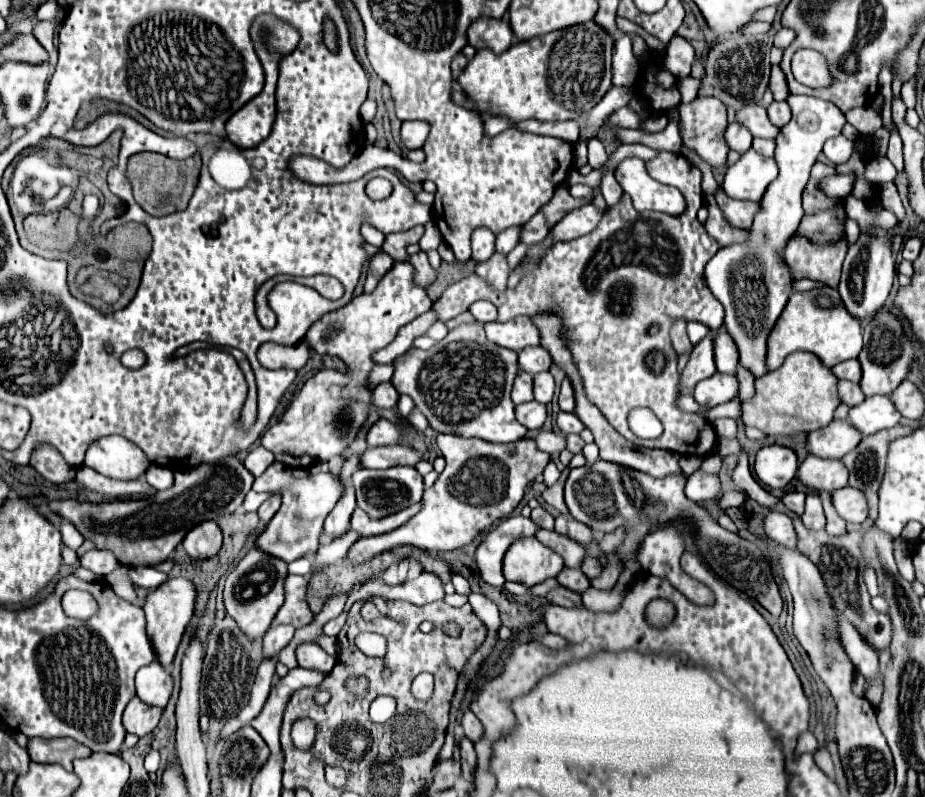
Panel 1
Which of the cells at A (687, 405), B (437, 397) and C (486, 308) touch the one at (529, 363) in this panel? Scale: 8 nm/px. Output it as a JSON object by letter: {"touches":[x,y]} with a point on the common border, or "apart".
{"A":"apart","B":{"touches":[518,361]},"C":"apart"}

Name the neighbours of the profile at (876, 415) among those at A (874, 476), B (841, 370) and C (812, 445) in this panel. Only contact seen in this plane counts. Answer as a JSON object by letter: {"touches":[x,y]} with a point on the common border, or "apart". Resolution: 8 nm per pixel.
{"A":{"touches":[882,430]},"B":"apart","C":{"touches":[854,427]}}

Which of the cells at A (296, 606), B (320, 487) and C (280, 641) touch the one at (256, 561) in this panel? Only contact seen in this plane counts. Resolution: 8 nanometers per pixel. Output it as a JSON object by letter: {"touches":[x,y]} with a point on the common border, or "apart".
{"A":{"touches":[283,601]},"B":{"touches":[271,555]},"C":{"touches":[265,633]}}

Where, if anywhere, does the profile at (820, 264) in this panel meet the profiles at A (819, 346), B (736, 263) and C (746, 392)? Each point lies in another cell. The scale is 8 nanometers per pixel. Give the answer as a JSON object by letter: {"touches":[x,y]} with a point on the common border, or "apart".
{"A":{"touches":[830,287]},"B":{"touches":[785,261]},"C":"apart"}

